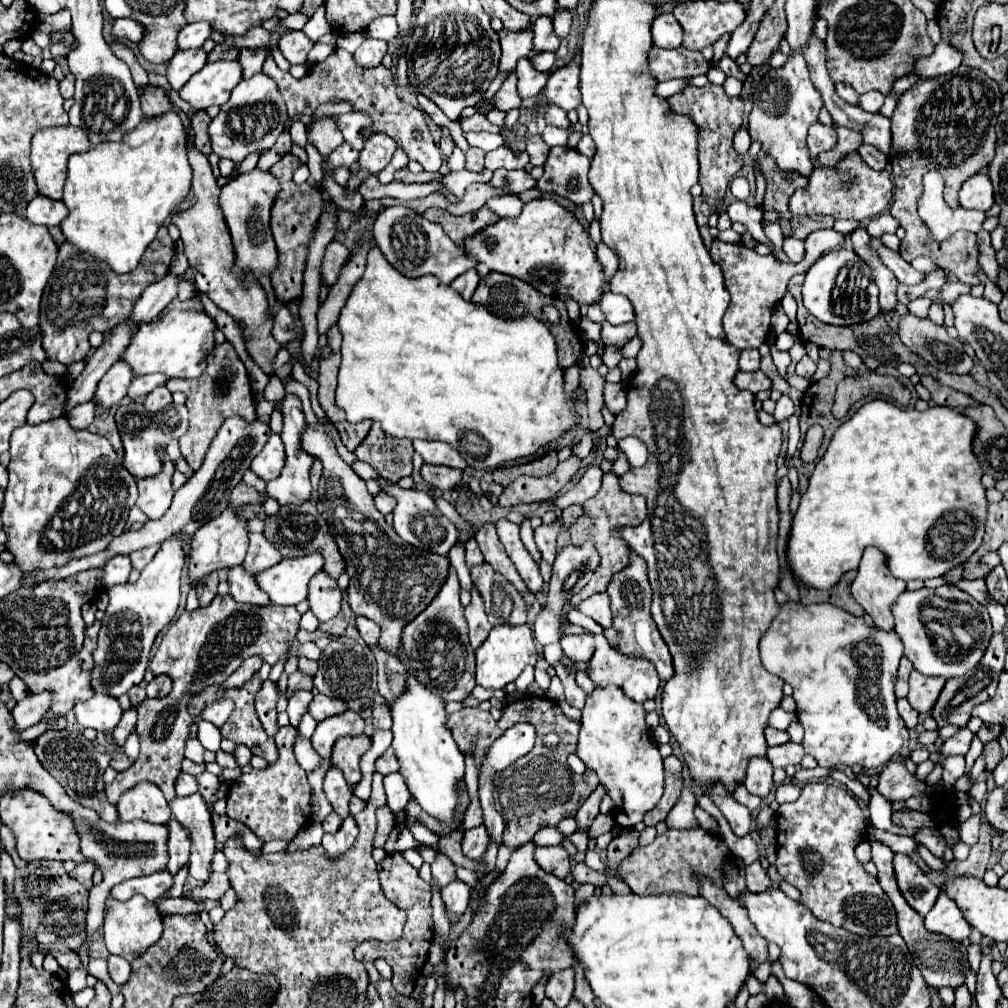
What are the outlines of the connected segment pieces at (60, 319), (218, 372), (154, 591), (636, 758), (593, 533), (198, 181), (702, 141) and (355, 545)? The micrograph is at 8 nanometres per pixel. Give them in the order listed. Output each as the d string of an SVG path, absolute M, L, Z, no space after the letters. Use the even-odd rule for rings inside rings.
M158 232L156 240L146 248L138 268L128 274L110 272L106 264L94 260L94 256L78 252L78 248L68 242L58 244L58 260L42 296L38 324L48 360L56 360L66 366L72 362L86 360L90 352L90 332L110 332L116 324L130 318L136 300L152 282L160 280L168 272L170 260L174 256L174 252L158 252L158 238L168 238L168 232Z
M226 340L224 344L214 346L214 350L206 358L208 366L206 370L192 380L168 380L166 388L170 392L184 392L188 396L186 408L190 412L190 428L186 436L180 438L180 450L184 460L190 464L192 470L198 470L204 462L204 456L210 448L210 442L214 440L218 428L222 422L230 416L242 416L246 422L256 420L256 404L254 404L254 394L250 388L248 372L242 360L238 358L234 346Z
M180 532L162 542L154 560L140 572L136 584L118 584L108 590L110 604L106 608L102 630L98 634L98 648L94 652L94 690L106 692L114 698L128 692L144 678L144 670L150 660L150 646L156 634L172 622L180 602L180 578L186 564L184 546L190 536Z
M594 688L594 692L586 698L586 706L582 710L582 728L580 728L580 736L578 736L578 758L592 768L600 782L608 788L608 796L614 800L614 820L618 826L622 828L634 828L638 822L642 822L642 816L652 810L660 796L662 796L662 788L664 788L664 768L662 768L662 756L658 752L658 744L652 738L652 728L646 726L644 722L644 708L642 704L630 702L628 696L624 692L620 692L620 688Z
M604 474L602 478L602 488L600 492L590 498L588 502L584 502L584 516L576 520L574 526L570 526L570 538L572 544L576 546L582 546L586 540L592 540L598 554L600 554L600 564L592 576L592 580L576 594L572 596L572 604L576 606L580 600L596 594L596 592L604 592L612 574L622 570L628 562L628 544L620 538L614 538L612 536L612 530L618 528L618 526L638 526L642 524L646 518L646 500L642 500L642 496L636 496L636 494L626 494L622 488L620 488L620 478L616 474Z
M188 148L188 158L190 166L194 170L192 178L192 192L194 192L194 204L188 210L180 210L178 214L172 216L172 224L180 230L180 238L184 242L184 254L192 266L198 268L196 276L196 288L208 298L228 312L234 320L244 324L244 338L246 338L246 348L252 360L266 372L272 374L272 358L276 356L280 344L272 338L272 318L266 314L268 310L268 300L262 290L262 286L252 278L244 276L242 280L232 276L232 260L234 260L234 248L230 240L230 232L226 228L222 210L218 206L218 196L220 196L220 186L216 184L216 178L212 174L212 168L208 164L208 158L198 150L198 148Z
M708 84L704 88L688 86L680 94L674 94L670 100L670 106L682 114L692 116L700 128L698 136L698 156L700 156L700 186L704 200L714 206L716 202L722 202L728 182L736 176L736 172L742 168L742 160L738 160L734 148L732 148L732 136L736 128L742 124L742 98L730 98L722 86Z
M320 422L318 428L306 428L306 432L302 434L302 448L320 458L324 464L324 472L318 484L318 512L322 514L322 518L328 524L330 534L334 536L334 542L346 562L346 574L350 576L350 584L348 584L348 604L352 608L354 614L358 616L366 616L370 620L374 620L380 626L380 638L378 638L378 646L396 656L398 646L400 646L400 632L402 628L414 620L414 616L418 616L428 604L430 600L438 594L438 588L442 584L442 580L446 580L446 572L448 572L448 558L446 556L438 556L432 552L422 552L422 548L414 548L408 546L404 540L400 540L400 536L386 524L384 514L380 514L374 504L372 504L372 494L368 492L364 480L360 476L354 474L354 470L340 458L340 454L336 452L336 446L332 442L332 438L324 432L324 426Z

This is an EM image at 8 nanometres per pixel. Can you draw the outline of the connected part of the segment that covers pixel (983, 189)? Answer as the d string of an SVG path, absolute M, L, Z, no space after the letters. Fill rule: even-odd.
M988 174L970 176L960 188L960 206L970 210L988 210L994 204L994 188Z

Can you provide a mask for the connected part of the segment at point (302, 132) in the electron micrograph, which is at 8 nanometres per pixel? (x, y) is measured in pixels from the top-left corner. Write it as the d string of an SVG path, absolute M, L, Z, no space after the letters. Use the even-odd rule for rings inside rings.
M292 122L290 126L290 134L292 134L292 140L298 144L298 146L306 146L306 126L300 124L300 122Z

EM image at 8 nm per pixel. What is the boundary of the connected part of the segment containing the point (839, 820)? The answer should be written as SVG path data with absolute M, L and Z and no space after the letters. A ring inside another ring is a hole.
M808 782L802 788L802 794L792 804L780 804L776 812L776 868L780 876L800 890L800 904L812 910L820 920L826 920L834 926L846 928L858 936L890 936L896 930L896 912L890 898L882 892L878 880L870 876L856 860L854 848L866 838L864 814L854 796L844 788L828 782Z

